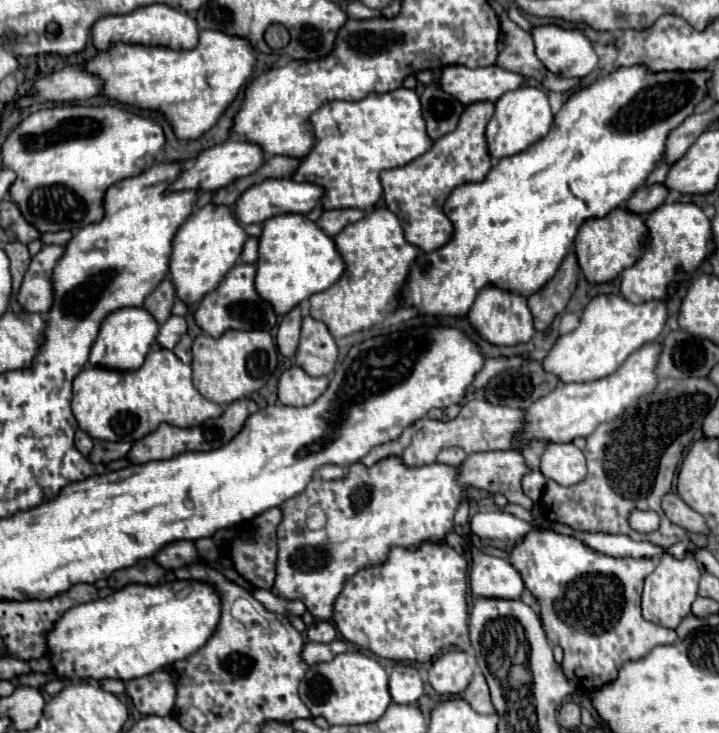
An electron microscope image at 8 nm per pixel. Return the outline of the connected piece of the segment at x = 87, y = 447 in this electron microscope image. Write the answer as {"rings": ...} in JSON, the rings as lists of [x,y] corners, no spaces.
{"rings":[[[82,430],[76,432],[76,448],[78,448],[78,452],[82,452],[84,456],[92,450],[92,438],[90,438],[86,432],[82,432]]]}

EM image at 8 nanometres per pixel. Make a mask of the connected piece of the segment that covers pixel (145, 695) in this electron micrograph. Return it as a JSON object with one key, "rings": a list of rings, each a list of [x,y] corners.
{"rings":[[[158,670],[154,674],[126,682],[126,694],[142,714],[170,716],[174,708],[176,688],[170,674]]]}

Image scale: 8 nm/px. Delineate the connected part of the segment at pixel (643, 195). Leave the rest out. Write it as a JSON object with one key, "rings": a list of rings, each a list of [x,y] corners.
{"rings":[[[660,184],[642,186],[630,196],[630,200],[626,200],[624,208],[628,212],[634,212],[634,214],[648,214],[648,212],[652,212],[654,208],[658,208],[664,202],[666,194],[668,194],[668,190],[664,186],[660,186]]]}

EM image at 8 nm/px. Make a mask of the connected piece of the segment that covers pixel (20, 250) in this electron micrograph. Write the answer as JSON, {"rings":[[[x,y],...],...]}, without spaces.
{"rings":[[[8,242],[4,244],[4,252],[8,254],[10,258],[10,272],[12,272],[12,296],[16,296],[18,288],[20,288],[20,282],[22,282],[22,276],[30,264],[30,254],[28,254],[28,248],[20,242]]]}

